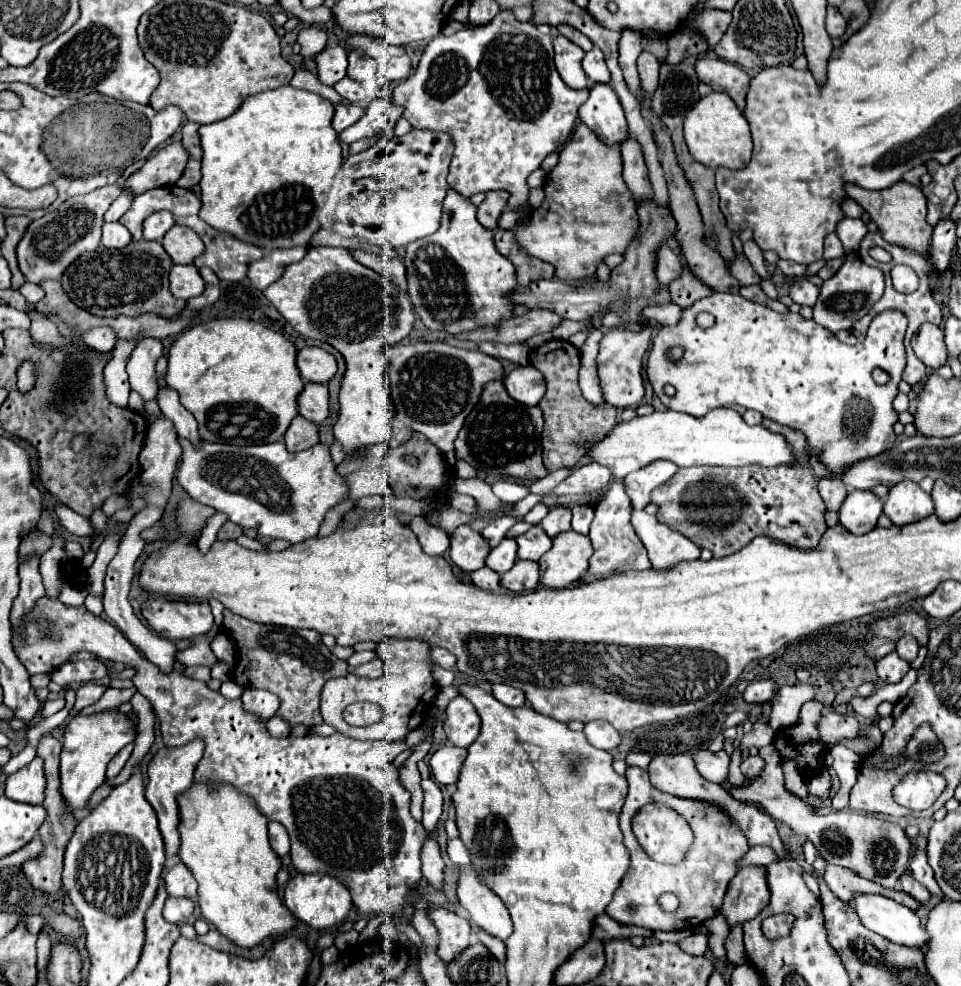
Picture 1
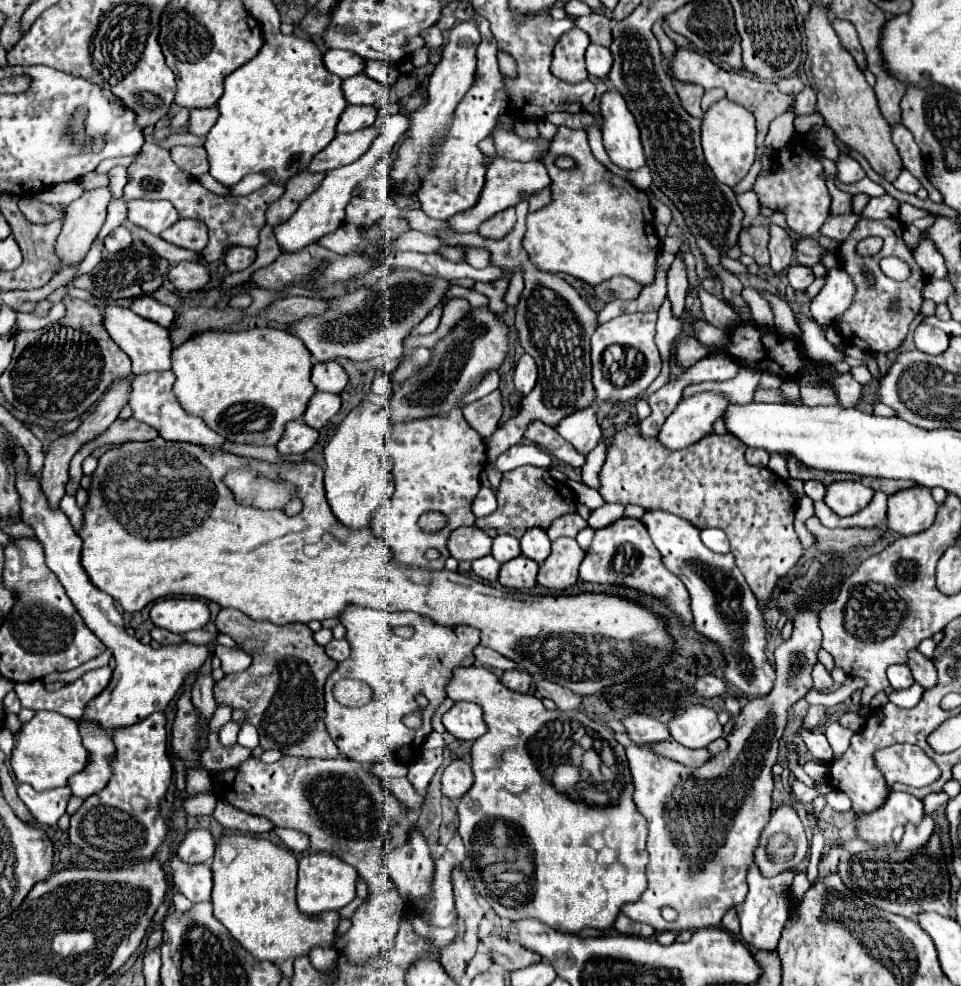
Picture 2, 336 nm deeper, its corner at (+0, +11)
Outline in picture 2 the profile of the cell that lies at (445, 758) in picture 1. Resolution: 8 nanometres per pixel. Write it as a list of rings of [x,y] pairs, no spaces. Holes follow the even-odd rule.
[[[463,759],[451,761],[451,765],[447,765],[443,771],[441,785],[443,785],[443,795],[449,799],[465,795],[469,791],[469,787],[473,785],[471,767]]]

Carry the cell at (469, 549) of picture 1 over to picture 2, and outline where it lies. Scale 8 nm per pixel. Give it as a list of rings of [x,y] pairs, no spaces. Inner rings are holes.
[[[459,527],[449,535],[447,549],[457,561],[475,561],[491,553],[491,537],[477,527]]]

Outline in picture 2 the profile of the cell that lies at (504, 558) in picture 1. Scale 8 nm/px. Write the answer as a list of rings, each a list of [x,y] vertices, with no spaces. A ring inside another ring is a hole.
[[[497,535],[493,539],[493,551],[491,555],[499,561],[499,563],[505,563],[513,557],[519,557],[521,555],[521,549],[519,549],[519,539],[511,537],[511,535]]]

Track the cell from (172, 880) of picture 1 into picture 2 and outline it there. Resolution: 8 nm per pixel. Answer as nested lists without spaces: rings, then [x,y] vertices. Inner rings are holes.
[[[207,829],[189,831],[183,843],[177,849],[177,855],[183,863],[207,863],[215,853],[215,841]]]

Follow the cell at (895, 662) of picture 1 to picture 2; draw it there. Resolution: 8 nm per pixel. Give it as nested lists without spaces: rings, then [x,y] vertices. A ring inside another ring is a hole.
[[[905,663],[901,665],[891,665],[887,669],[887,677],[891,683],[891,689],[907,689],[913,685],[913,675]]]

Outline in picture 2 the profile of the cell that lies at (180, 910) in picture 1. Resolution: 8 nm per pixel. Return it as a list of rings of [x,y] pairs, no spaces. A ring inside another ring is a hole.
[[[179,857],[173,859],[173,881],[179,893],[183,893],[191,903],[201,903],[211,899],[211,869],[209,865],[187,865]]]

